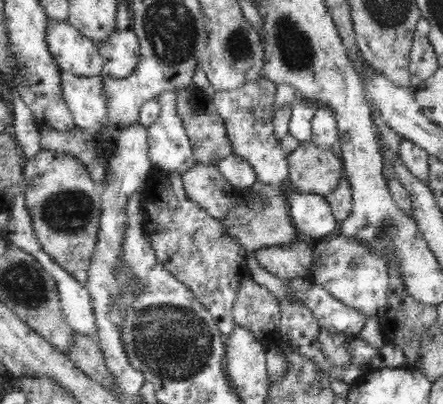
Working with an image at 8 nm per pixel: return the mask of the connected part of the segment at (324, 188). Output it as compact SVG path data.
M312 141L301 142L291 155L287 155L287 162L290 190L299 190L301 193L315 193L325 197L337 189L338 183L345 177L343 161L338 154L329 148L317 146Z

